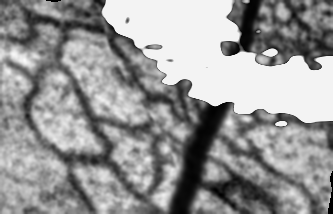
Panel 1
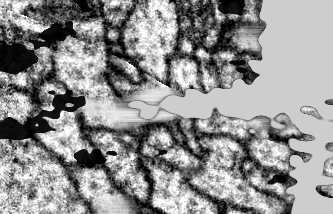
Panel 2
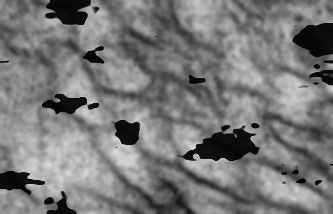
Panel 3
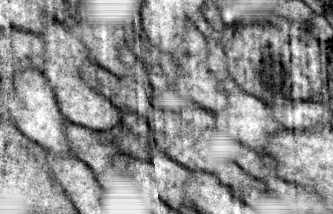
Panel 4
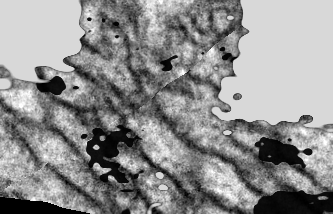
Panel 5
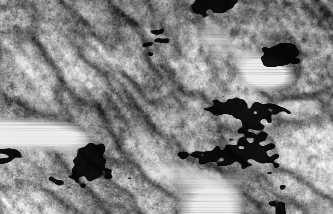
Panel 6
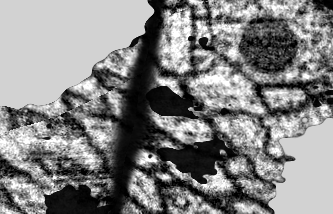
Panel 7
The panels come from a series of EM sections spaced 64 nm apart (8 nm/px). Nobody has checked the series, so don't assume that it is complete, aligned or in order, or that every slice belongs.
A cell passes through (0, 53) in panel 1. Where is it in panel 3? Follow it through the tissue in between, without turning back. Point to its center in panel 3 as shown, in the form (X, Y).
(44, 28)

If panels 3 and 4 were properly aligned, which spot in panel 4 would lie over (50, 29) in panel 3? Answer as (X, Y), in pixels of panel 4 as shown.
(25, 57)

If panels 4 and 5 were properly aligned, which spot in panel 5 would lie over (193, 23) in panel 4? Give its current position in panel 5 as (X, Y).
(187, 33)

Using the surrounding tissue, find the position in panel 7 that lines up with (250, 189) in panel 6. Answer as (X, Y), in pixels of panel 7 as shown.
(246, 178)

